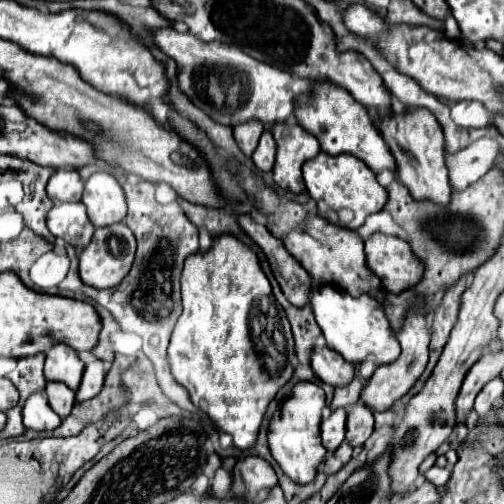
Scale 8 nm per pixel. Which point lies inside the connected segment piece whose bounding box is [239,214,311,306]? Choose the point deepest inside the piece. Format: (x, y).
(296, 284)

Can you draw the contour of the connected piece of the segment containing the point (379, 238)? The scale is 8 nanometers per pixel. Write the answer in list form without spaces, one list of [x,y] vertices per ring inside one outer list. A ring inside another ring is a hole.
[[[371,234],[365,240],[365,258],[367,268],[381,280],[381,288],[391,294],[413,286],[423,274],[419,258],[415,258],[409,244],[397,236]]]

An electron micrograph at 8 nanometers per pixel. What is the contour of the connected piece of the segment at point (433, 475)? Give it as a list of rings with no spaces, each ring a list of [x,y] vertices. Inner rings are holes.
[[[431,466],[427,472],[425,472],[425,478],[427,480],[431,480],[435,486],[443,486],[443,484],[447,484],[447,480],[451,478],[451,470],[445,466],[445,468],[441,468],[441,466]]]

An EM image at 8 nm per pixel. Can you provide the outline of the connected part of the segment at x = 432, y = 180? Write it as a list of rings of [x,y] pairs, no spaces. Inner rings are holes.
[[[417,108],[407,110],[407,114],[403,116],[399,114],[387,116],[383,118],[383,124],[379,124],[377,116],[373,120],[381,130],[381,136],[385,138],[387,146],[391,148],[397,160],[397,174],[409,188],[411,196],[415,200],[429,200],[437,206],[447,208],[451,200],[451,184],[449,184],[449,170],[445,164],[445,138],[435,116],[425,108]]]

